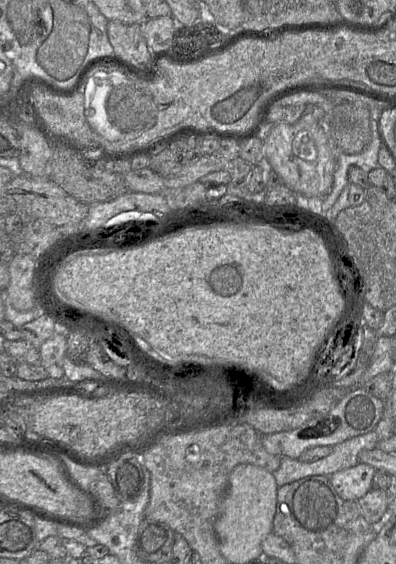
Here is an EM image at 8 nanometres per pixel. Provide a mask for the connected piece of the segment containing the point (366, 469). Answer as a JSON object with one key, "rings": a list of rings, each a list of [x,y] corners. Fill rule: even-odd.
{"rings":[[[366,463],[333,473],[330,481],[337,494],[344,500],[357,501],[372,489],[376,469]]]}

